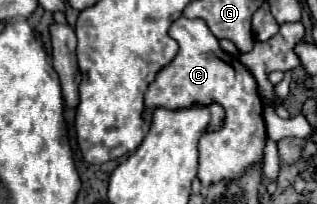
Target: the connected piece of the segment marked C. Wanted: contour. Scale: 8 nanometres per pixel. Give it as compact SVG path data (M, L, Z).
M181 16L173 22L169 34L179 42L179 52L167 66L157 72L155 80L149 84L145 94L143 120L151 122L151 114L157 108L179 110L191 106L211 106L213 102L221 104L225 110L221 128L205 132L199 140L197 178L203 186L209 186L211 182L219 180L237 178L263 158L263 146L267 140L263 122L263 102L257 92L255 76L237 58L223 52L219 40L211 34L203 18L189 20Z

